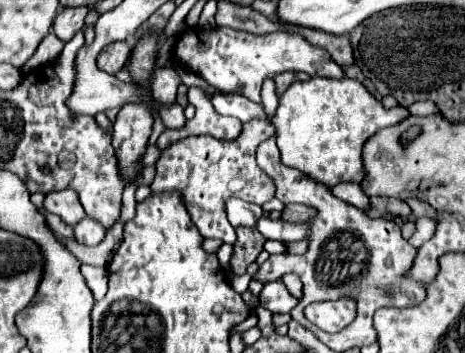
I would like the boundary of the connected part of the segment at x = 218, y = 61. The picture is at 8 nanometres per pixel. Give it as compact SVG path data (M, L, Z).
M190 27L178 37L174 53L178 61L182 61L192 73L200 75L220 93L238 93L254 103L260 103L264 79L284 71L304 71L310 77L344 77L342 67L324 49L310 45L298 31L280 29L268 35L254 35L232 27L218 27L214 31Z

